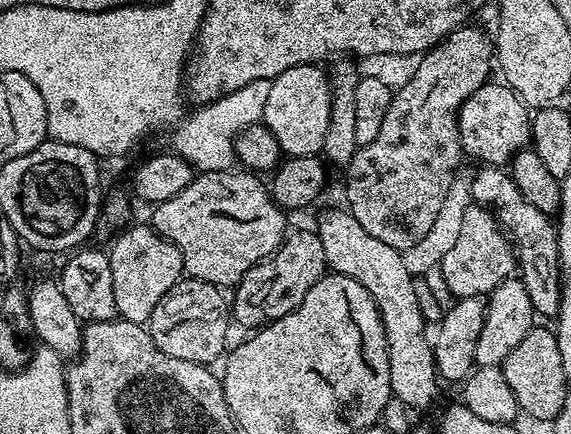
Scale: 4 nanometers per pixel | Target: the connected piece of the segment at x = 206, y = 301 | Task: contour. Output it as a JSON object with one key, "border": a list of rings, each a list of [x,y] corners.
{"border":[[[184,278],[177,281],[165,294],[165,298],[157,302],[157,310],[153,310],[151,319],[145,325],[155,345],[169,354],[169,358],[214,365],[214,360],[224,355],[228,347],[227,331],[233,328],[233,312],[223,292],[220,285],[204,280]]]}

